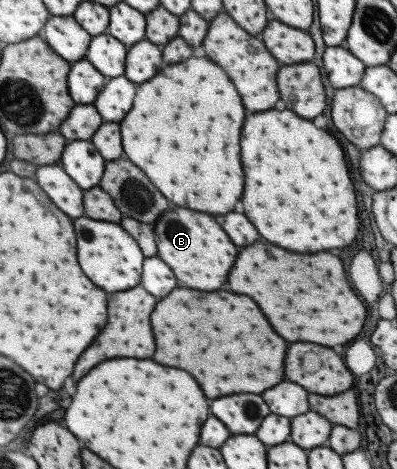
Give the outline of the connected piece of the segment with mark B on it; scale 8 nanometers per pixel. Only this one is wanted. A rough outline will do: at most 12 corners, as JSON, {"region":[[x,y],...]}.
{"region":[[173,207],[153,227],[177,281],[215,291],[235,245],[205,213]]}

